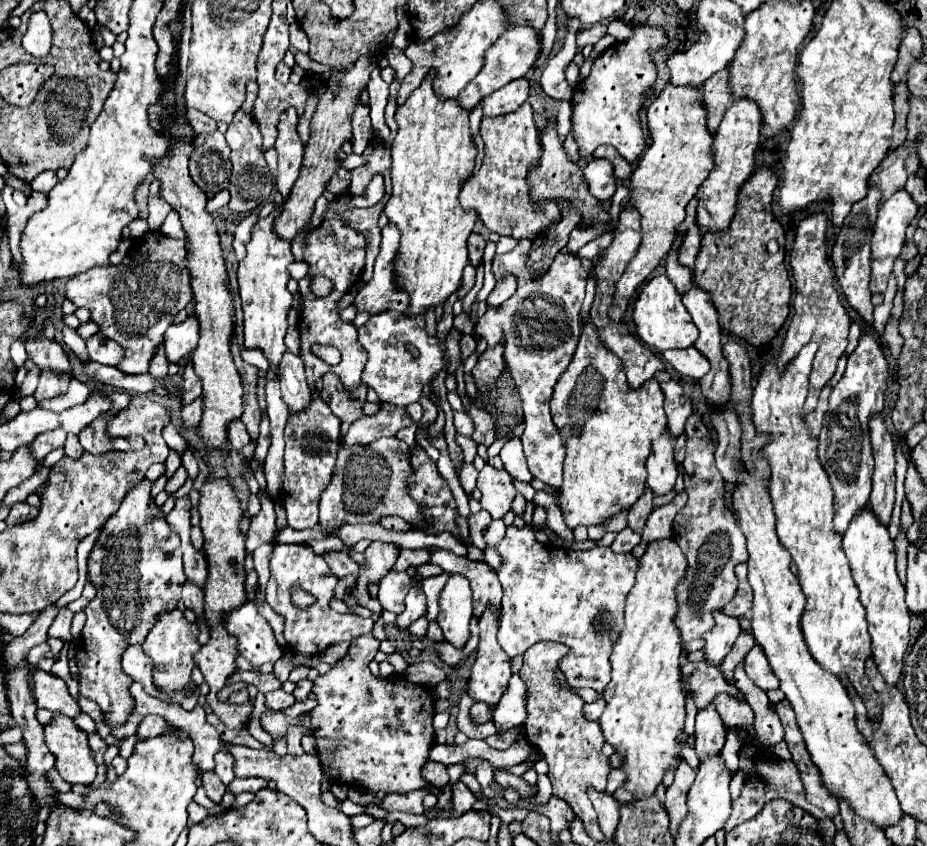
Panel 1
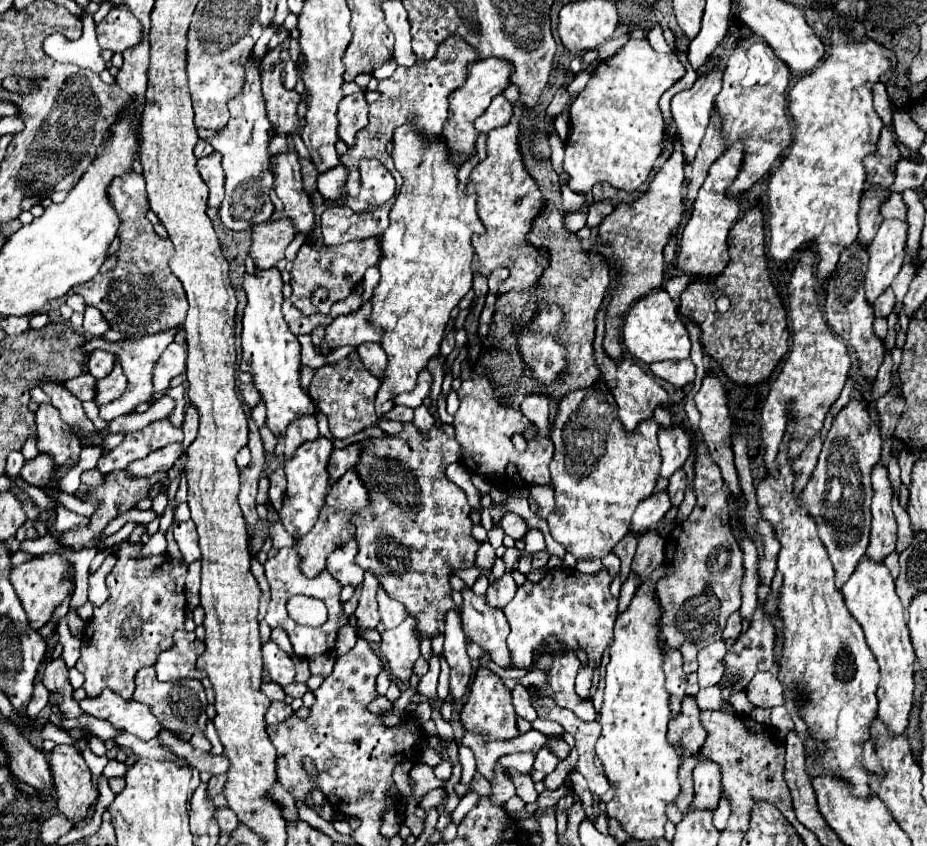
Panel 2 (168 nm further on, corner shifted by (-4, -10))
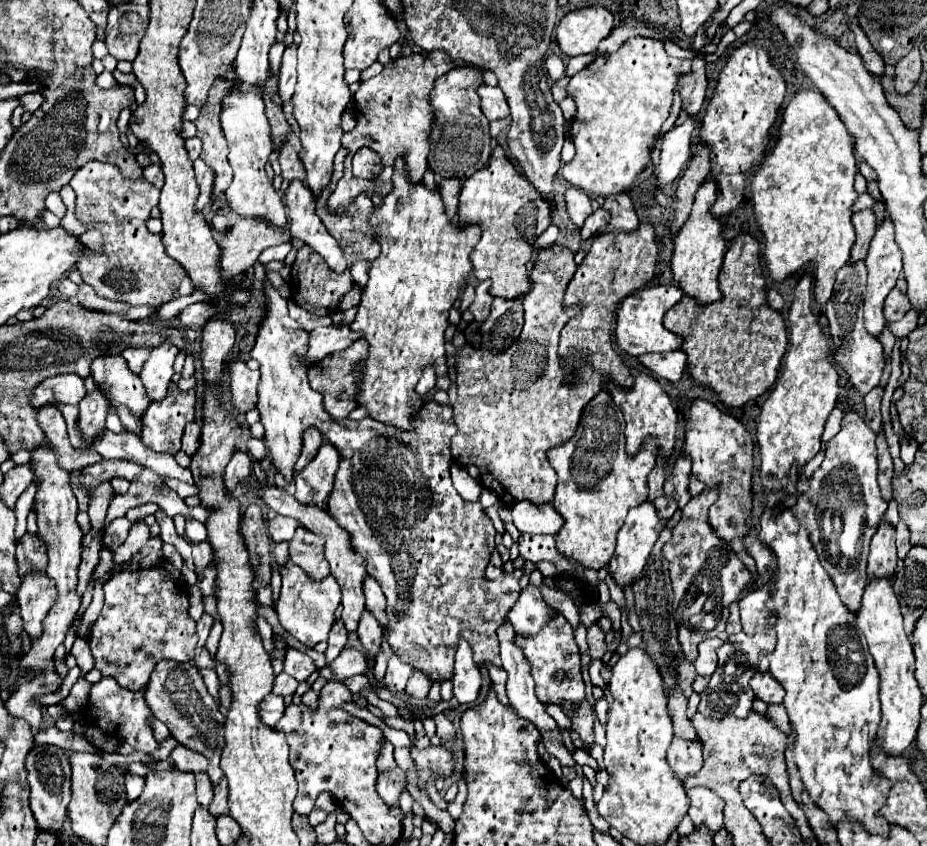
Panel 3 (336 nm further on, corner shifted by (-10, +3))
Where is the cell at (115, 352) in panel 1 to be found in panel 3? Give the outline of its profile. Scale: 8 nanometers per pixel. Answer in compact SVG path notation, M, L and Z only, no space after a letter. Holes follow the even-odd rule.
M100 356L100 358L96 358L92 362L92 378L94 378L94 384L106 396L110 396L110 406L116 408L116 414L118 414L124 430L130 434L140 434L142 432L142 414L150 406L150 400L146 396L146 390L144 390L140 378L126 368L126 360L122 356Z

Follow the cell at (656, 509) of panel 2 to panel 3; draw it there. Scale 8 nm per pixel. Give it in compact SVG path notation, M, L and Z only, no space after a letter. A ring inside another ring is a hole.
M644 502L636 508L632 508L626 516L624 526L618 532L618 540L616 540L616 550L608 562L608 572L614 578L614 582L624 590L626 586L632 586L634 582L638 582L638 578L642 578L642 570L648 562L648 554L652 550L652 546L658 540L658 514L656 508L650 502Z

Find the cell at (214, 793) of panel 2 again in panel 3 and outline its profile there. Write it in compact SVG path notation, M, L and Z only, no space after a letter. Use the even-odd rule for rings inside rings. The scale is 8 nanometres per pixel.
M226 778L220 780L218 786L214 786L214 802L210 804L210 814L214 814L216 818L222 816L222 814L228 814L228 783Z

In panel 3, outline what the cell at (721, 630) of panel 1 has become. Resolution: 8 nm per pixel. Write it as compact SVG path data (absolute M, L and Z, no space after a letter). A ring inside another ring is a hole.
M710 638L698 646L700 654L694 660L694 668L700 676L710 676L716 670L716 662L718 662L716 660L716 648L720 648L720 646L722 646L720 638Z

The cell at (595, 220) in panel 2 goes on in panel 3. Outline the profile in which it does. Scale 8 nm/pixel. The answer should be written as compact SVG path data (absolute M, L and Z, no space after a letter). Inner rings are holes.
M600 208L598 212L590 214L590 216L586 218L584 226L580 228L580 238L582 238L582 240L588 240L588 238L598 236L598 234L606 228L608 220L610 220L610 214L608 214L608 212L604 212L602 208Z

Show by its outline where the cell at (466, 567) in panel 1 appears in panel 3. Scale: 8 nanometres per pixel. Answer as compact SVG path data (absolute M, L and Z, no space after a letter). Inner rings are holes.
M506 620L500 628L498 628L498 640L500 640L500 656L502 656L502 666L504 670L508 672L508 682L506 682L506 694L510 698L510 706L516 710L516 714L528 722L532 722L540 734L542 734L542 742L544 742L544 748L562 762L562 766L574 766L574 758L572 754L566 750L564 742L562 742L562 734L554 722L554 718L546 712L544 704L538 700L536 696L536 690L534 690L534 680L530 678L530 664L526 664L526 658L522 654L522 650L514 644L514 628L510 626L510 622Z

